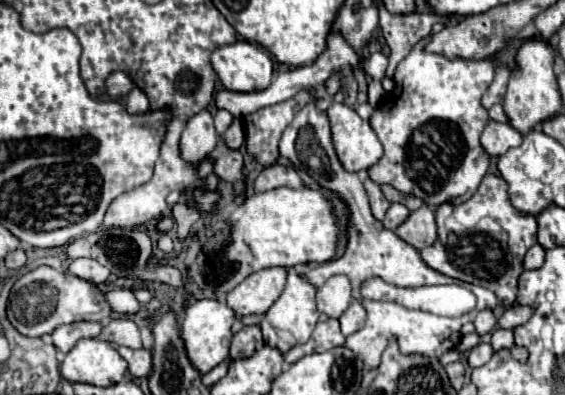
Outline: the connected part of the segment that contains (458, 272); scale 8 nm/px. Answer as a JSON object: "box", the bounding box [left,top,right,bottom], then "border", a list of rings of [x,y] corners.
{"box":[421,173,537,307],"border":[[[487,173],[469,201],[461,205],[439,205],[435,217],[439,237],[421,251],[423,261],[443,275],[495,291],[501,303],[511,307],[517,299],[517,279],[523,271],[523,257],[527,249],[537,243],[537,219],[511,205],[505,179]]]}

